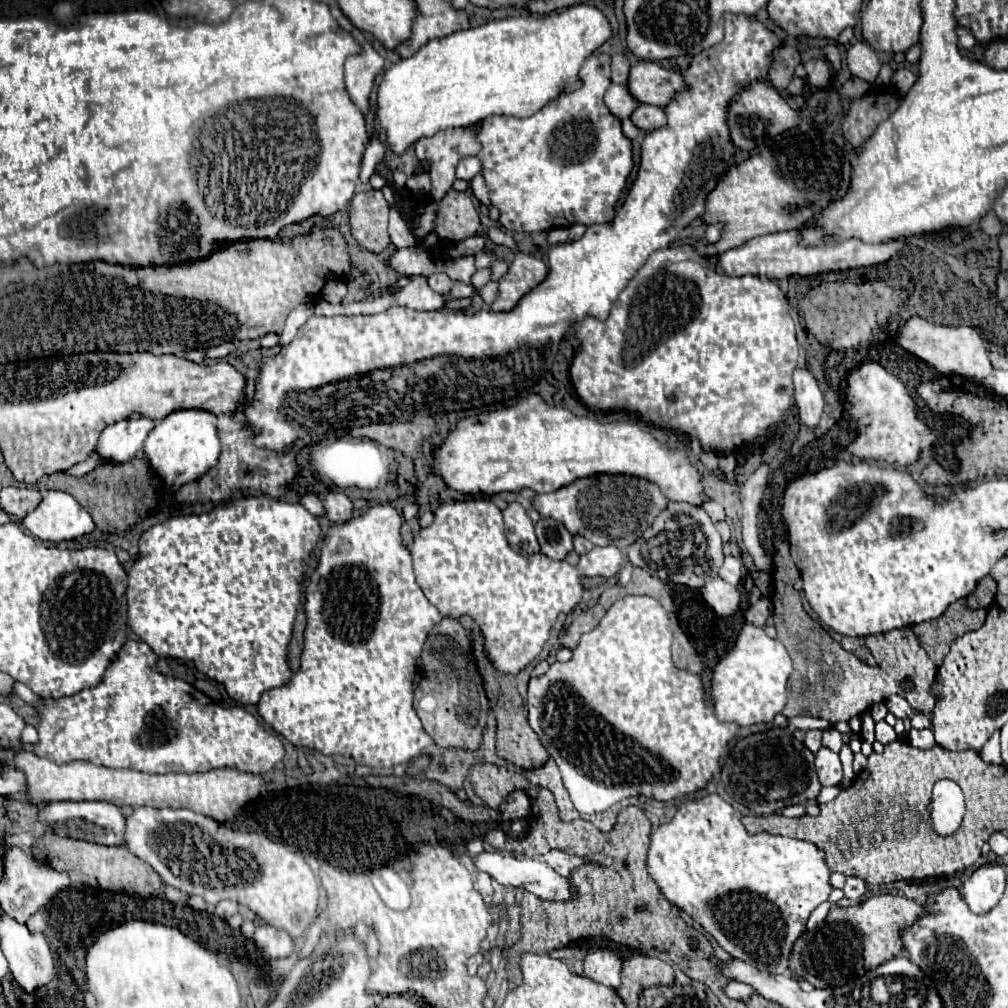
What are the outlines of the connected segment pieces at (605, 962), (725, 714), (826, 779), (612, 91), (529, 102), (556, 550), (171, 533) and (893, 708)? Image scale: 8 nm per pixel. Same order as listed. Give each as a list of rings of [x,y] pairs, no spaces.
[[[608,948],[590,950],[584,958],[584,976],[614,990],[620,988],[620,968],[622,960]]]
[[[744,624],[734,648],[714,668],[712,698],[716,718],[738,726],[770,724],[786,704],[786,682],[790,672],[792,660],[786,648],[778,640],[766,636],[764,628]]]
[[[820,748],[816,754],[816,770],[818,778],[822,780],[822,786],[836,786],[842,780],[842,764],[836,752],[830,748]]]
[[[612,84],[604,96],[604,102],[610,112],[614,112],[614,116],[618,116],[620,120],[628,118],[640,106],[640,102],[630,94],[626,84]]]
[[[574,4],[568,10],[546,16],[520,16],[492,20],[476,28],[460,30],[450,36],[430,40],[414,56],[392,64],[378,86],[378,124],[386,132],[386,144],[396,156],[402,156],[416,140],[434,136],[446,128],[472,126],[492,114],[510,114],[518,118],[532,116],[562,90],[578,88],[578,70],[600,44],[612,36],[606,16],[590,4]]]
[[[542,518],[536,524],[536,536],[546,554],[552,560],[564,560],[568,552],[572,552],[572,534],[552,518]]]
[[[250,496],[242,500],[228,502],[224,506],[216,506],[208,514],[178,514],[170,516],[166,522],[160,522],[146,530],[140,538],[140,558],[134,562],[132,570],[128,572],[128,588],[126,588],[126,600],[128,600],[128,626],[144,640],[158,656],[170,656],[180,658],[186,662],[194,662],[200,672],[204,672],[210,680],[216,680],[222,684],[230,698],[234,698],[240,704],[256,704],[262,696],[262,692],[286,684],[290,678],[290,668],[286,662],[286,646],[292,636],[292,624],[296,618],[296,608],[300,604],[300,584],[304,580],[304,574],[310,566],[310,552],[314,550],[316,542],[320,540],[320,526],[316,516],[312,516],[304,506],[300,504],[288,504],[282,500],[274,500],[270,496]]]
[[[899,694],[890,696],[890,698],[886,700],[886,706],[888,706],[888,710],[890,710],[897,719],[904,720],[914,714],[914,710],[910,707],[905,698]]]

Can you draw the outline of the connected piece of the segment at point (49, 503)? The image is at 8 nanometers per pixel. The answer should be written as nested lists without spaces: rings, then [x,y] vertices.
[[[60,490],[44,492],[38,508],[22,518],[22,526],[36,538],[50,542],[74,540],[94,530],[92,516],[76,502],[74,496]]]

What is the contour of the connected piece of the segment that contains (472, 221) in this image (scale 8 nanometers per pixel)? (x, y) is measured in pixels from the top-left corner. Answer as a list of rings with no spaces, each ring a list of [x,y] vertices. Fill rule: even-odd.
[[[450,190],[442,198],[442,202],[430,200],[426,206],[418,208],[412,230],[416,236],[424,236],[434,230],[446,242],[460,242],[470,236],[482,234],[482,224],[470,196]]]

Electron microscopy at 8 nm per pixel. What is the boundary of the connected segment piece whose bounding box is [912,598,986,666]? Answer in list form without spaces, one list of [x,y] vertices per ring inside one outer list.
[[[964,598],[954,602],[940,616],[940,622],[930,620],[912,626],[914,632],[918,632],[922,648],[926,648],[926,652],[932,656],[936,666],[940,666],[940,662],[944,660],[954,638],[978,630],[986,620],[986,610],[968,610],[964,604],[966,604]]]

